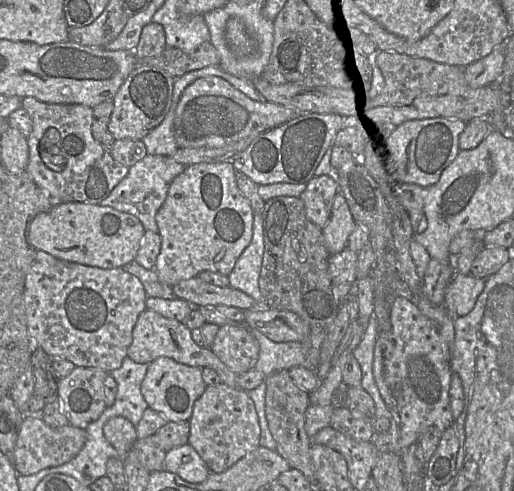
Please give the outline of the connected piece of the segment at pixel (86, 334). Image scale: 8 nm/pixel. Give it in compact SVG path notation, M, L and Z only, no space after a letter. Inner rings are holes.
M36 251L35 260L26 276L23 298L28 334L35 346L52 358L63 358L76 367L98 368L109 373L118 369L127 357L134 326L139 315L146 310L146 299L141 281L123 268L85 266Z

